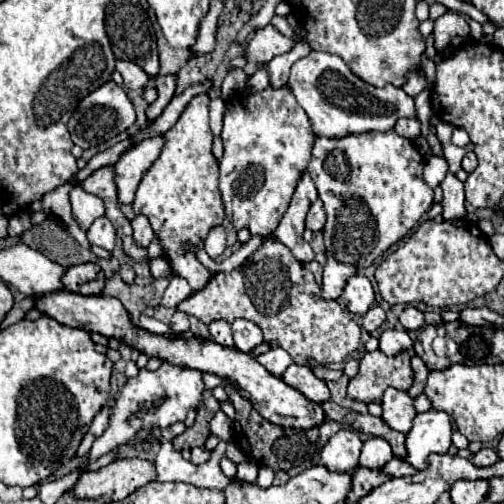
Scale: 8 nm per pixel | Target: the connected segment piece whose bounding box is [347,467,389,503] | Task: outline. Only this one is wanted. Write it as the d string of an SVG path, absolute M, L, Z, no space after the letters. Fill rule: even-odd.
M365 467L355 469L355 473L353 473L353 489L351 489L347 501L351 501L351 503L359 501L361 497L369 495L369 491L373 491L375 487L379 487L385 481L389 481L389 477L381 475L381 471L365 469Z

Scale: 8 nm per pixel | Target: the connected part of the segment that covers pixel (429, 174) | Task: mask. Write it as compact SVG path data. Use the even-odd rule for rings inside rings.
M429 157L425 161L425 169L423 169L423 179L429 187L437 187L443 177L447 175L447 161L443 157Z

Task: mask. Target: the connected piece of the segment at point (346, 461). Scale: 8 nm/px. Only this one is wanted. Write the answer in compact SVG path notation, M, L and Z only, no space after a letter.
M341 429L323 447L321 461L329 471L349 473L359 465L361 447L363 447L363 441L355 431Z

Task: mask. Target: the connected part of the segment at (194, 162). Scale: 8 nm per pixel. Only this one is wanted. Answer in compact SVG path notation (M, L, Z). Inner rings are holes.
M197 95L181 113L179 121L165 133L161 157L143 175L133 201L135 213L143 213L151 221L153 231L159 235L163 243L163 257L173 265L173 271L179 277L187 279L193 291L201 291L201 287L205 287L205 283L211 279L211 273L191 253L185 253L183 245L189 241L201 247L207 231L221 225L225 217L221 193L217 189L219 167L213 159L211 143L209 95Z

